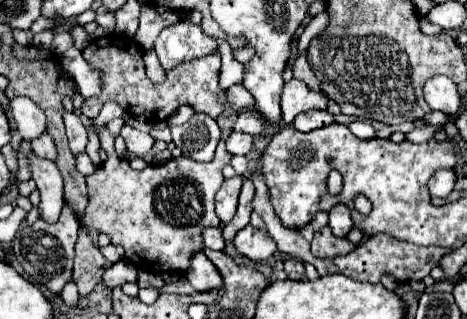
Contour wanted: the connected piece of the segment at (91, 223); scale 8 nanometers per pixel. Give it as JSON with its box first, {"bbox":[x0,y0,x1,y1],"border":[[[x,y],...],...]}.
{"bbox":[83,127,229,273],"border":[[[103,127],[99,131],[101,147],[107,153],[107,163],[103,163],[93,175],[87,177],[89,189],[89,205],[83,217],[83,225],[91,231],[107,233],[113,245],[121,245],[125,249],[125,259],[133,265],[149,271],[149,273],[183,273],[189,267],[189,257],[201,249],[201,227],[219,227],[220,219],[215,212],[215,195],[223,183],[221,163],[229,163],[227,151],[215,151],[215,159],[209,163],[197,163],[189,157],[169,159],[163,165],[147,165],[143,171],[133,171],[129,163],[117,157],[113,147],[113,135]]]}

